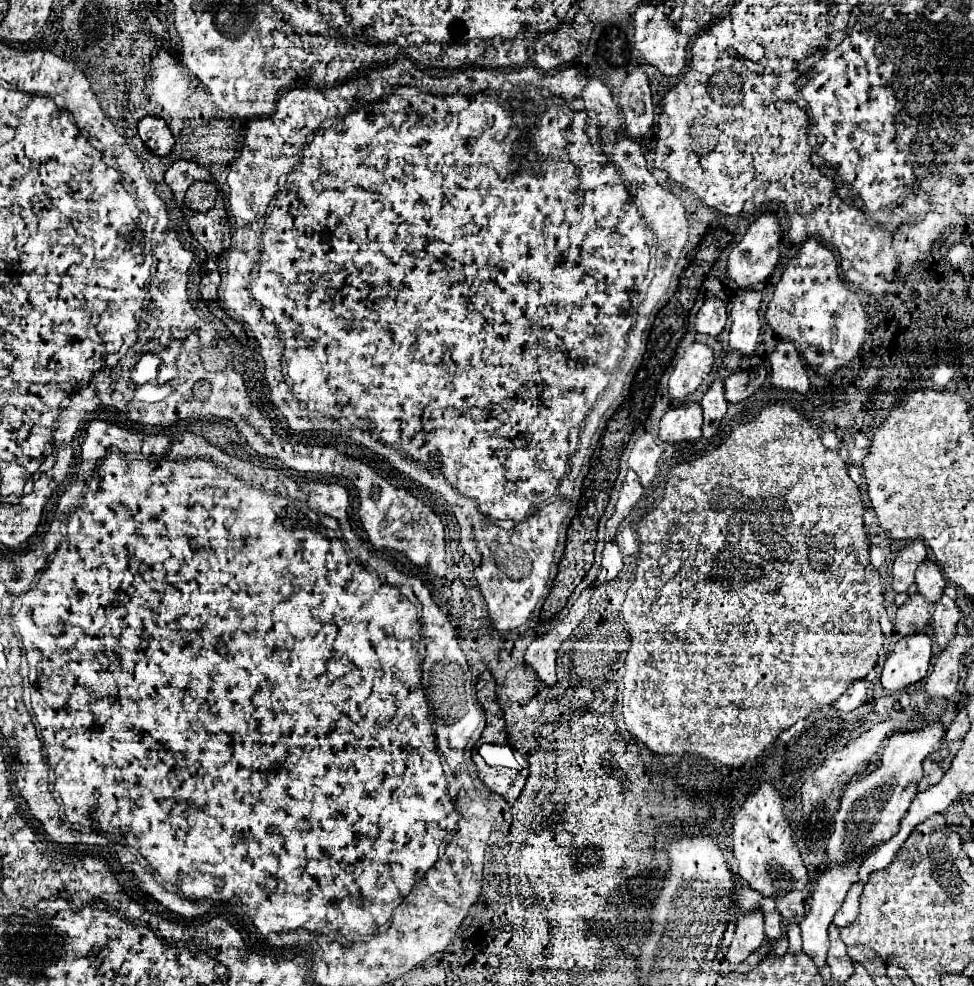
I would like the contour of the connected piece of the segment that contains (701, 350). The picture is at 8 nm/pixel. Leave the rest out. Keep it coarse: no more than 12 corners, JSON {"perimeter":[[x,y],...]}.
{"perimeter":[[694,342],[674,366],[670,396],[682,402],[708,376],[712,348]]}

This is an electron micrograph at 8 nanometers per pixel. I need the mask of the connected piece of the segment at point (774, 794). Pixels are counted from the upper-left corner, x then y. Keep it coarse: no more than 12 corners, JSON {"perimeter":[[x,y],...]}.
{"perimeter":[[762,782],[732,820],[738,874],[784,918],[808,872],[782,794]]}

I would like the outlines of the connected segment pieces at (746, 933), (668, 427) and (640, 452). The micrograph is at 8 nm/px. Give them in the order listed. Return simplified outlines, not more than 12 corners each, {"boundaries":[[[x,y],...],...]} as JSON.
{"boundaries":[[[762,912],[742,916],[736,924],[726,960],[744,962],[760,948]],[[672,406],[658,422],[666,442],[702,436],[702,406]],[[644,434],[630,451],[628,465],[644,488],[656,475],[662,452],[658,438]]]}

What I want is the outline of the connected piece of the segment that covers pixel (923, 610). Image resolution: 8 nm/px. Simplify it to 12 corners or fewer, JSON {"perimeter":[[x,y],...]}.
{"perimeter":[[916,592],[896,612],[900,636],[926,632],[932,604]]}

